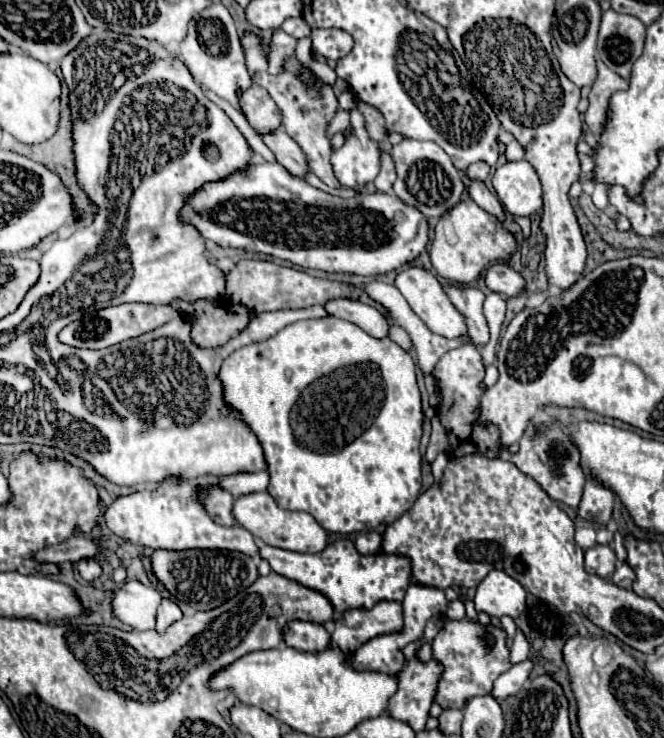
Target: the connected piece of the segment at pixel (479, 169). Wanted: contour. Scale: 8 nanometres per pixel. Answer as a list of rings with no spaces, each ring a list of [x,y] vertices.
[[[476,162],[476,164],[470,164],[470,166],[466,168],[466,174],[468,174],[470,178],[474,178],[474,180],[486,180],[488,170],[490,170],[490,166],[488,166],[486,162]]]

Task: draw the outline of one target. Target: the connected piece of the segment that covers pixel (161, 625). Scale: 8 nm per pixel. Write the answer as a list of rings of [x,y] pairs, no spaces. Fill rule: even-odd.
[[[164,598],[160,608],[158,608],[158,616],[156,616],[156,632],[164,632],[172,622],[178,620],[178,604],[174,600],[168,600]]]

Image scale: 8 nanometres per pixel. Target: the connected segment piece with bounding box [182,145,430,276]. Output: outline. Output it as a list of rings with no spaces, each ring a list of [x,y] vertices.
[[[266,145],[263,150],[262,148],[259,149],[257,152],[252,151],[252,162],[244,172],[236,172],[236,174],[228,176],[226,180],[206,184],[194,196],[190,196],[186,206],[182,208],[182,218],[186,222],[192,222],[206,240],[218,242],[220,246],[226,246],[226,248],[232,246],[232,248],[244,248],[244,250],[252,250],[252,252],[260,252],[260,254],[270,254],[270,256],[288,260],[288,262],[292,262],[296,266],[302,266],[302,268],[316,268],[316,270],[324,270],[324,272],[350,272],[350,274],[360,274],[360,276],[378,276],[378,274],[394,272],[394,270],[414,262],[426,250],[426,244],[430,242],[430,238],[428,238],[428,220],[414,206],[408,206],[406,202],[402,202],[394,194],[384,194],[384,192],[358,192],[352,198],[340,198],[340,196],[322,192],[322,190],[310,186],[304,178],[296,178],[296,176],[288,174],[288,170],[284,170],[284,166],[280,166]]]

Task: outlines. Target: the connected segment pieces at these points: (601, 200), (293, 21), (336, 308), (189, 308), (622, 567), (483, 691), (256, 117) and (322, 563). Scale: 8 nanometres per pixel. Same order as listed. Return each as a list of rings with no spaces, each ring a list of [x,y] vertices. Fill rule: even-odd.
[[[595,184],[595,189],[591,197],[595,206],[600,210],[604,210],[608,204],[607,190],[608,186],[606,184]]]
[[[288,18],[282,24],[282,30],[294,38],[304,38],[311,35],[311,28],[304,22],[304,18]]]
[[[336,298],[332,302],[326,302],[324,308],[328,314],[360,326],[374,338],[388,336],[388,326],[390,326],[388,320],[380,314],[378,308],[374,308],[370,304],[348,300],[348,298]]]
[[[176,300],[182,316],[186,316],[192,322],[192,342],[200,348],[216,348],[224,346],[228,338],[236,338],[244,326],[252,320],[252,312],[242,304],[226,304],[220,306],[220,300]]]
[[[618,562],[618,564],[616,564],[614,574],[610,576],[610,580],[612,580],[616,586],[626,588],[626,590],[630,590],[630,588],[632,588],[634,578],[636,578],[636,574],[634,574],[634,570],[632,570],[626,562]]]
[[[470,618],[446,620],[444,628],[434,638],[434,660],[444,664],[444,674],[438,684],[436,702],[446,708],[462,710],[474,696],[488,696],[494,680],[506,672],[510,664],[510,648],[506,646],[506,632],[494,624],[480,624]]]
[[[252,86],[248,88],[242,96],[240,96],[240,106],[242,112],[246,116],[246,120],[250,122],[250,126],[262,134],[262,132],[272,132],[280,126],[282,122],[282,114],[280,108],[276,106],[276,102],[270,98],[268,90],[264,90],[262,86]]]
[[[348,538],[330,542],[322,552],[316,554],[300,554],[264,544],[260,546],[260,556],[268,560],[272,570],[280,576],[296,580],[298,584],[324,594],[336,612],[346,612],[354,608],[370,610],[372,606],[376,606],[376,602],[382,600],[402,602],[406,588],[412,582],[412,564],[408,562],[408,558],[384,552],[362,556],[356,550],[354,542]]]

